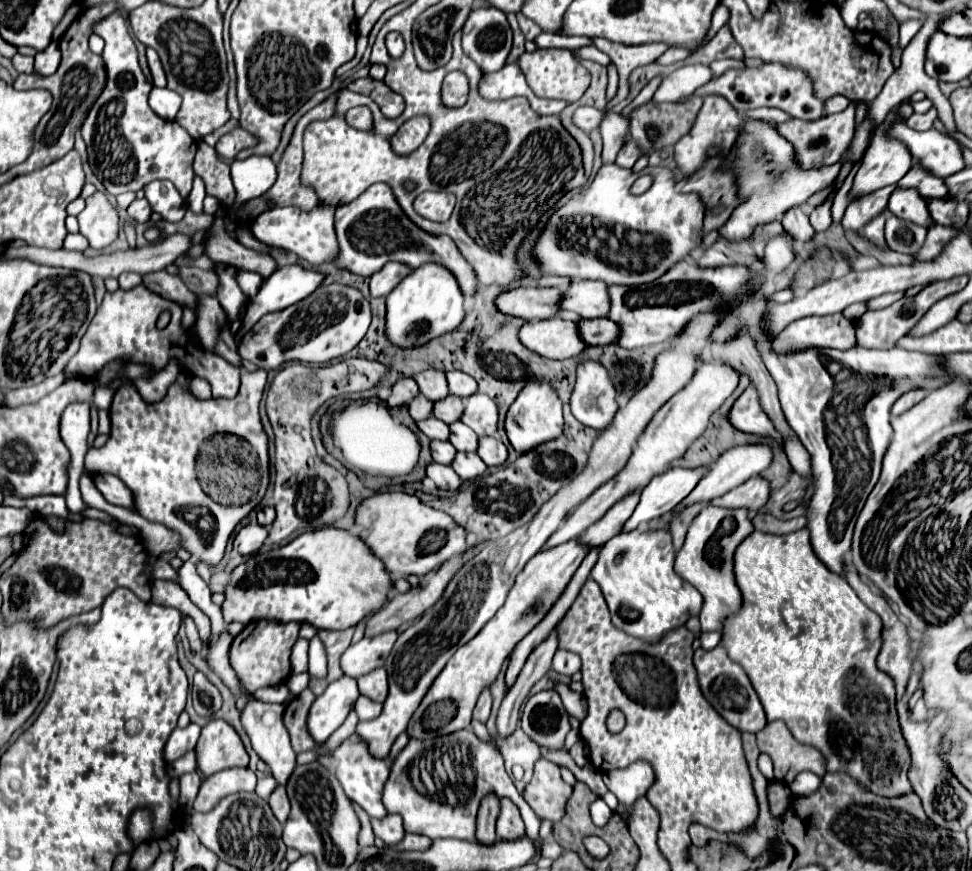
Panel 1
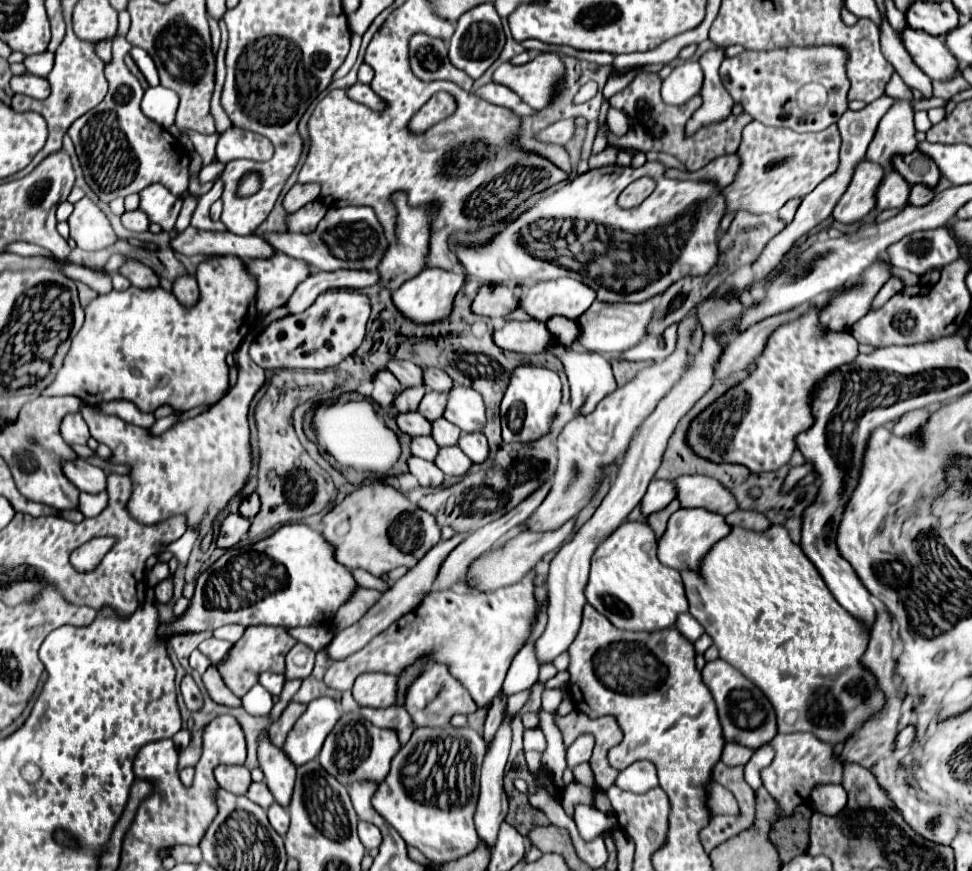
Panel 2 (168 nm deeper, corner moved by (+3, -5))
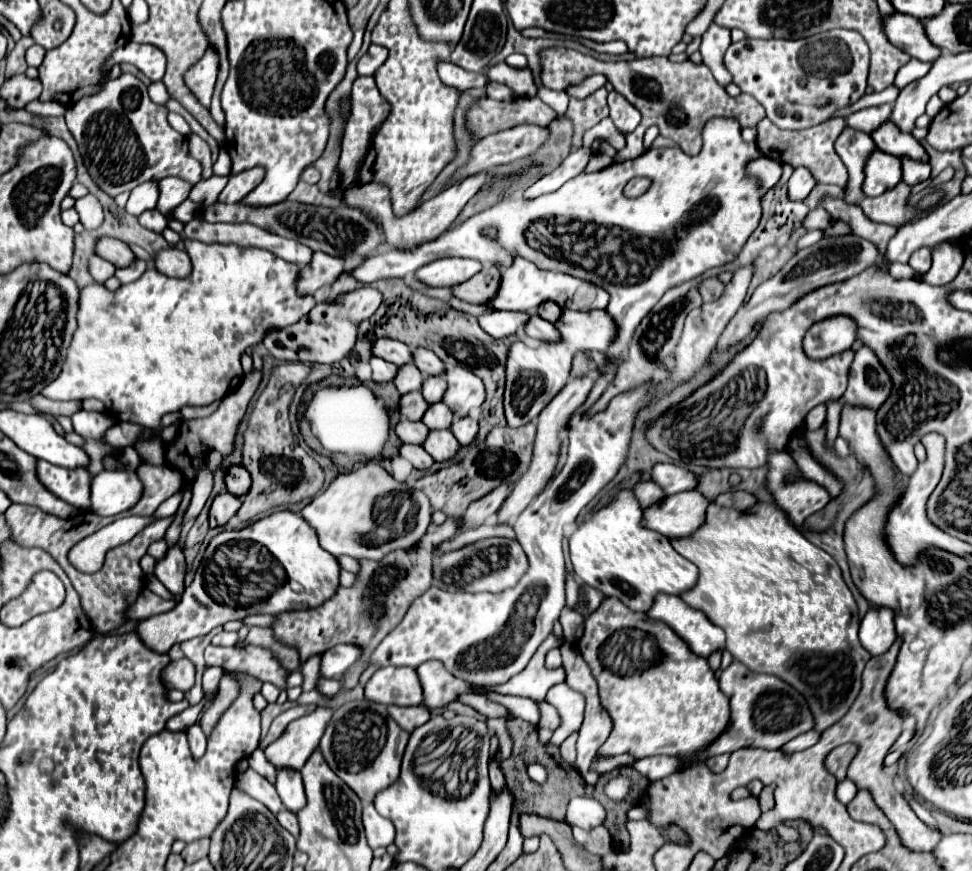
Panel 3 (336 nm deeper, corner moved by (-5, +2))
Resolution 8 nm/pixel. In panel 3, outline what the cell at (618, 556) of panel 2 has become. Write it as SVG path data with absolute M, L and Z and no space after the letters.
M619 490L611 502L587 516L569 538L575 574L601 592L619 598L637 612L647 612L655 594L681 594L695 586L699 570L693 562L673 550L669 538L641 528L643 510L631 490Z

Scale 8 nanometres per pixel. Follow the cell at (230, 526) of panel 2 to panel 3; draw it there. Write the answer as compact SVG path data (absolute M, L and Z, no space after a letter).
M229 492L217 494L209 508L209 526L217 528L217 526L225 524L233 516L233 512L237 512L239 506L241 506L241 502L237 496L233 496Z

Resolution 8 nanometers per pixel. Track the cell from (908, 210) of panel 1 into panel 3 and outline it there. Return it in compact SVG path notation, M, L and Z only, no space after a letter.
M873 150L865 160L865 180L863 194L865 196L881 196L887 188L893 188L901 182L901 162L897 156L889 156L887 152Z

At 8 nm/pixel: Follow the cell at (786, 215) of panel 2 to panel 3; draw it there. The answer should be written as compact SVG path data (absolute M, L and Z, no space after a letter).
M799 166L799 168L793 172L793 176L789 178L787 186L789 186L789 196L791 196L793 200L803 200L803 198L811 192L811 188L815 186L815 178L811 176L811 172L809 172L807 168Z

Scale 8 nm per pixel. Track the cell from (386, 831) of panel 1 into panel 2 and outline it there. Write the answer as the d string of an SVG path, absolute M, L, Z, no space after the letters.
M365 821L359 823L359 839L363 841L365 849L369 849L369 851L371 851L371 849L377 849L377 847L383 843L381 831L379 831L375 825L365 823Z

